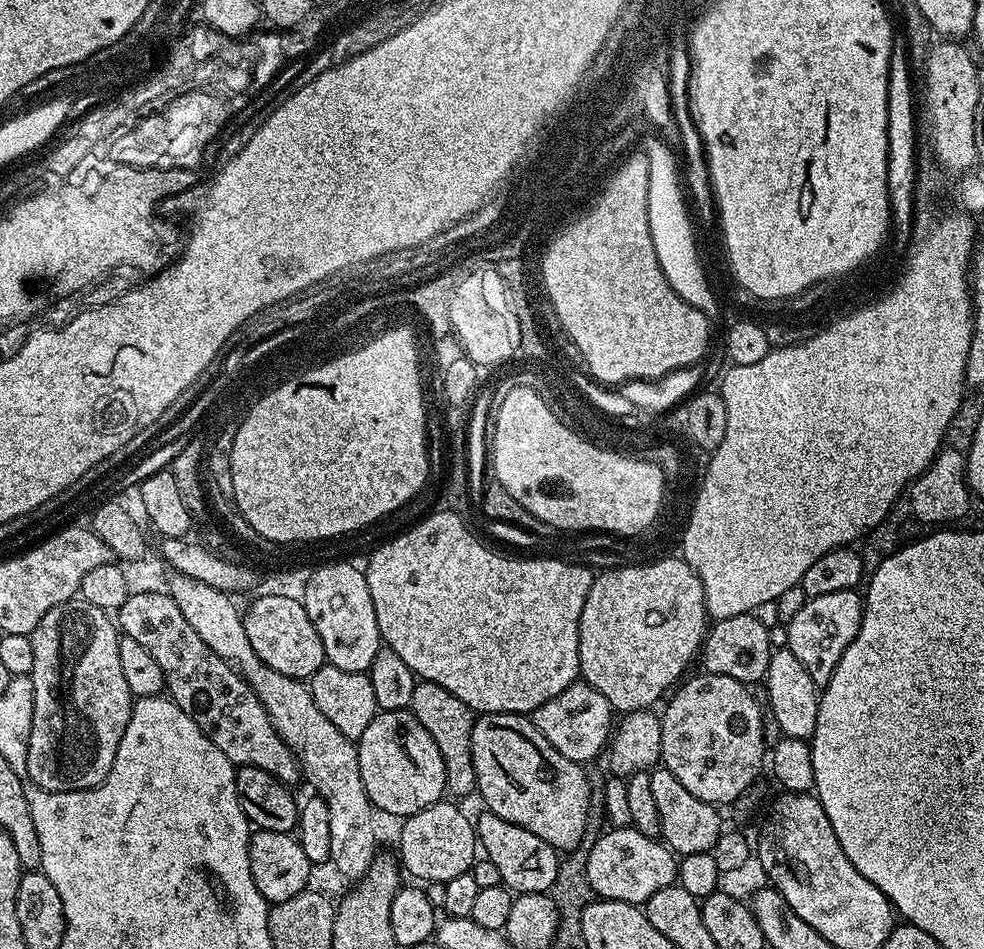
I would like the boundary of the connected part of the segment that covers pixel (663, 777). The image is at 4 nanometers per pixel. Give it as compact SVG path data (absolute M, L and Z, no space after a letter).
M663 766L657 767L650 778L650 791L654 794L654 803L658 806L660 819L660 836L677 857L684 857L699 852L711 852L722 833L720 827L721 809L710 802L702 802L702 798L694 798L674 774Z

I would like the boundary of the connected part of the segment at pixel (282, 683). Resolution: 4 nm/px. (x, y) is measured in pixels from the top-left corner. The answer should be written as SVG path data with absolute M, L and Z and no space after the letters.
M179 574L167 577L166 592L178 606L178 610L182 610L182 616L186 618L186 622L190 622L190 626L194 626L194 634L198 634L198 638L202 638L202 642L206 642L206 646L210 646L210 650L214 650L214 654L218 654L218 658L222 658L231 668L234 668L236 673L248 683L250 690L254 690L258 702L262 702L274 730L284 739L286 746L300 761L303 779L305 781L308 779L312 783L311 791L315 795L321 796L326 802L326 808L330 810L330 854L328 859L331 867L336 867L348 879L348 882L361 880L368 872L368 868L372 865L378 852L376 849L377 813L368 800L366 786L362 786L362 774L356 753L357 745L348 740L346 734L342 734L342 730L336 729L327 720L326 714L322 714L322 710L318 710L318 702L314 702L311 687L305 681L295 680L286 674L278 674L278 670L266 666L266 662L262 662L262 658L258 658L258 654L254 654L254 646L250 646L250 638L246 638L246 626L241 609L236 609L236 604L232 601L235 599L229 593L219 592L212 586Z

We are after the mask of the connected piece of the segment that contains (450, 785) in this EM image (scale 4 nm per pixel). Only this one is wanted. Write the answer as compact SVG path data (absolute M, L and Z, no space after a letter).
M420 680L414 686L411 712L426 726L426 734L434 738L434 746L438 746L438 754L442 754L442 762L446 766L445 789L456 796L473 795L476 792L476 775L474 774L474 758L472 757L472 726L474 713L462 698L454 698L450 690L442 690L429 680Z

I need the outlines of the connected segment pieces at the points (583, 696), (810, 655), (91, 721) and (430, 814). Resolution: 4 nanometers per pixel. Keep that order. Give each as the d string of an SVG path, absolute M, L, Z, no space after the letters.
M583 682L566 686L562 694L554 694L554 698L542 702L542 706L532 711L530 719L542 738L546 738L546 742L550 742L558 754L577 762L592 760L603 748L605 751L614 731L614 709L610 702L602 698L594 686Z
M838 590L838 594L822 594L808 598L802 610L786 625L788 648L794 658L798 658L802 666L806 666L816 685L823 686L830 682L842 654L846 654L846 646L854 642L863 617L861 593L856 590Z
M83 598L54 606L33 630L34 670L32 671L32 725L28 739L27 779L47 792L81 792L96 788L110 774L118 742L126 734L134 697L126 686L120 657L121 633L107 611Z
M441 798L437 804L426 806L426 810L418 810L418 814L407 817L400 828L399 863L403 871L417 876L417 881L442 882L450 878L458 878L458 874L471 872L478 859L478 841L473 821L456 804L447 804Z

